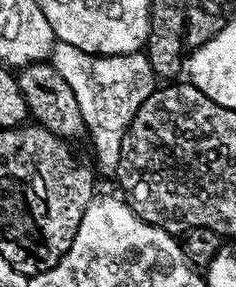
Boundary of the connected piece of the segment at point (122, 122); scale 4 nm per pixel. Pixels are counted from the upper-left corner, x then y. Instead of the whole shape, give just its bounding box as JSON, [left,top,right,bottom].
[49,43,156,174]

